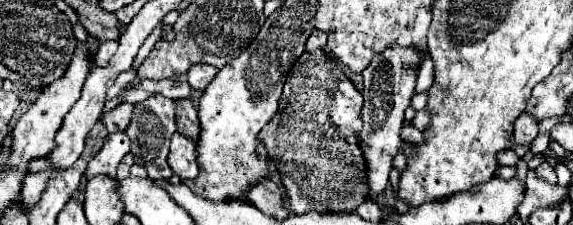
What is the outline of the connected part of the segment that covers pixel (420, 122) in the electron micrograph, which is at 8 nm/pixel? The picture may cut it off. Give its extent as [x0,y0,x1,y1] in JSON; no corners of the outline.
[413,110,431,132]

